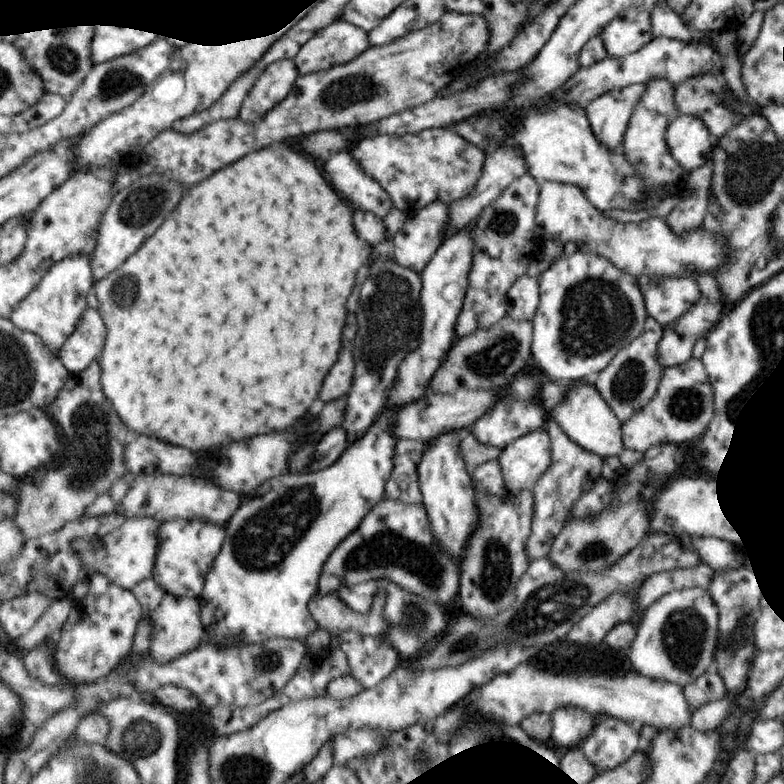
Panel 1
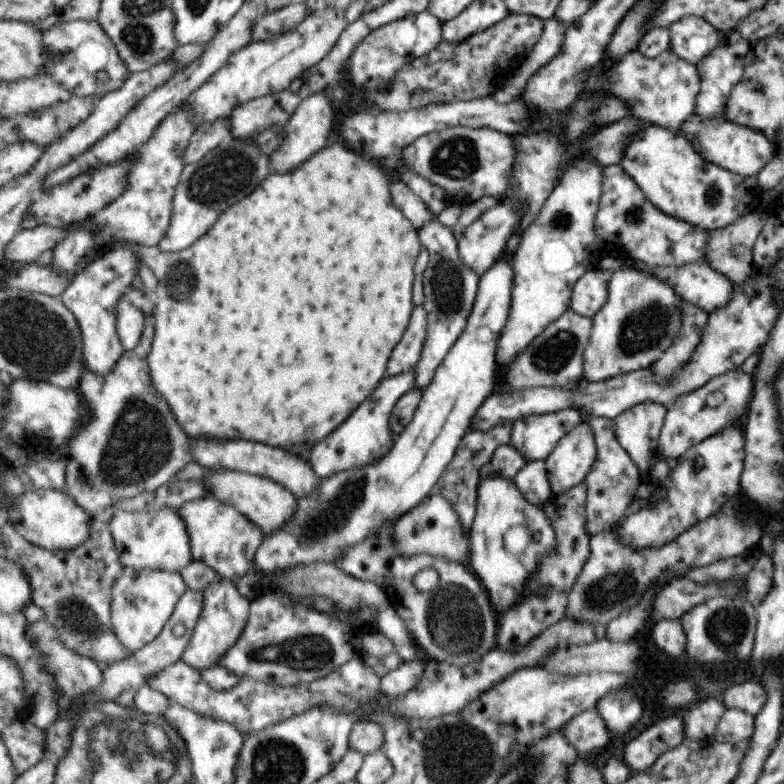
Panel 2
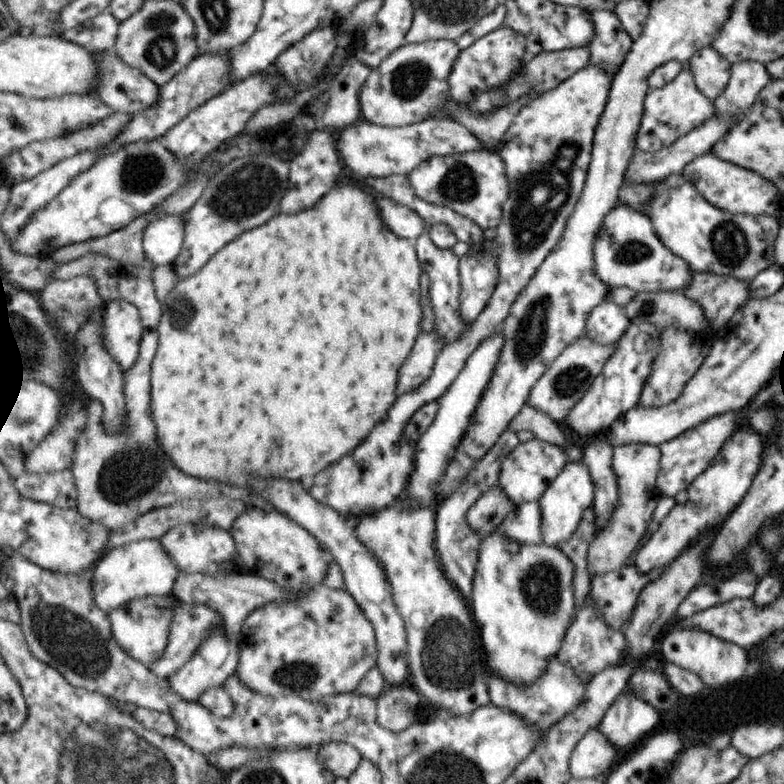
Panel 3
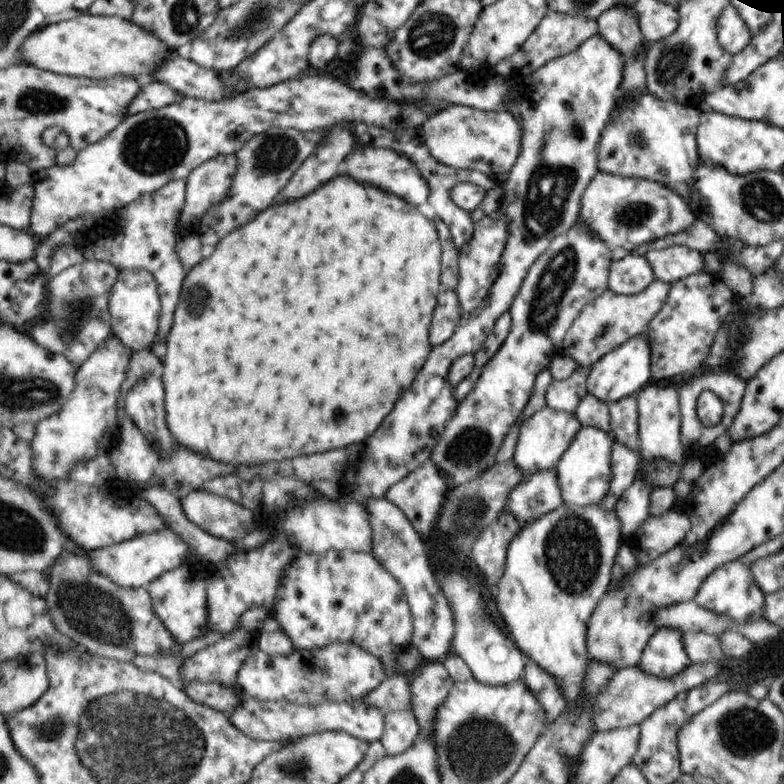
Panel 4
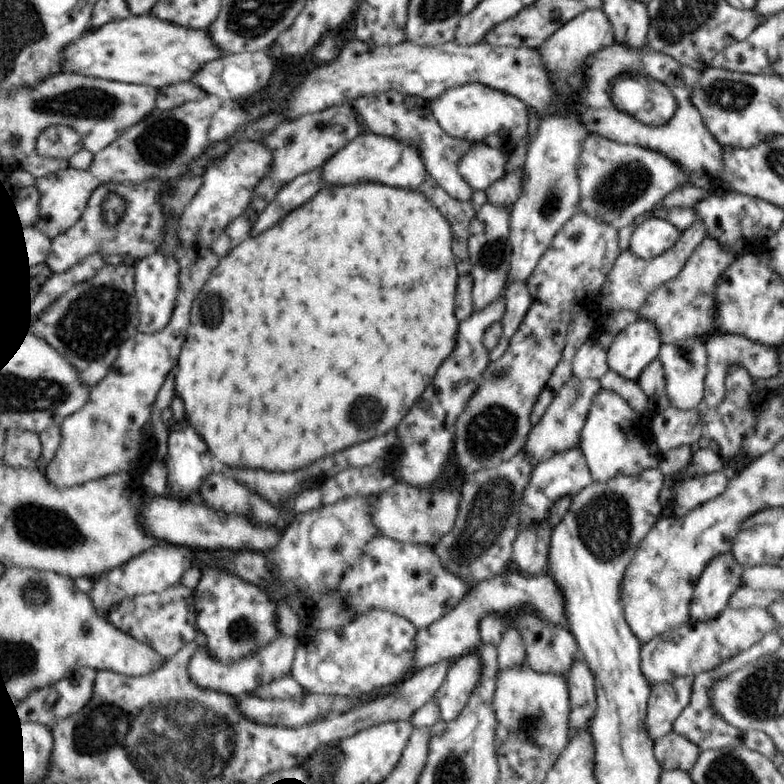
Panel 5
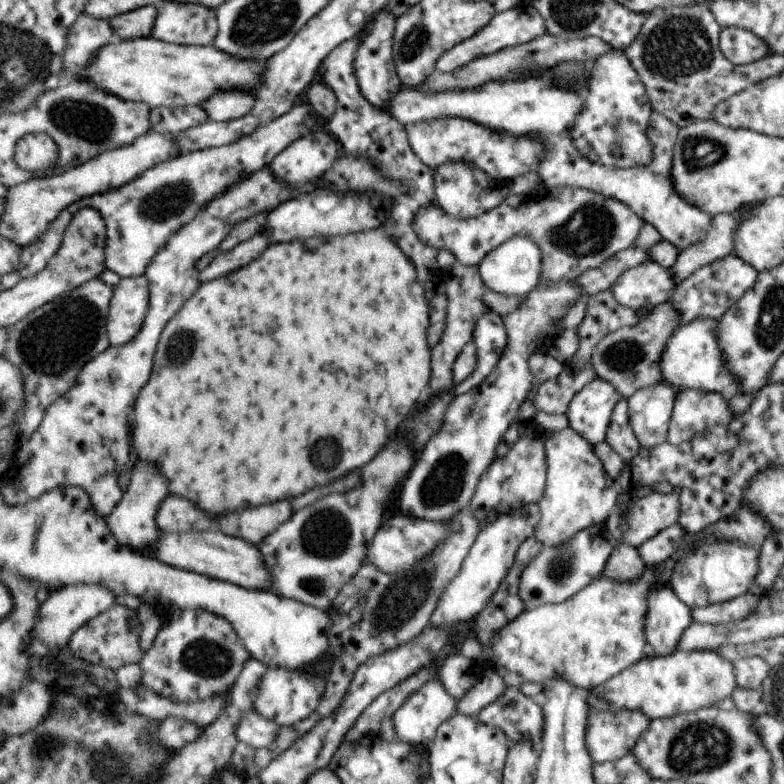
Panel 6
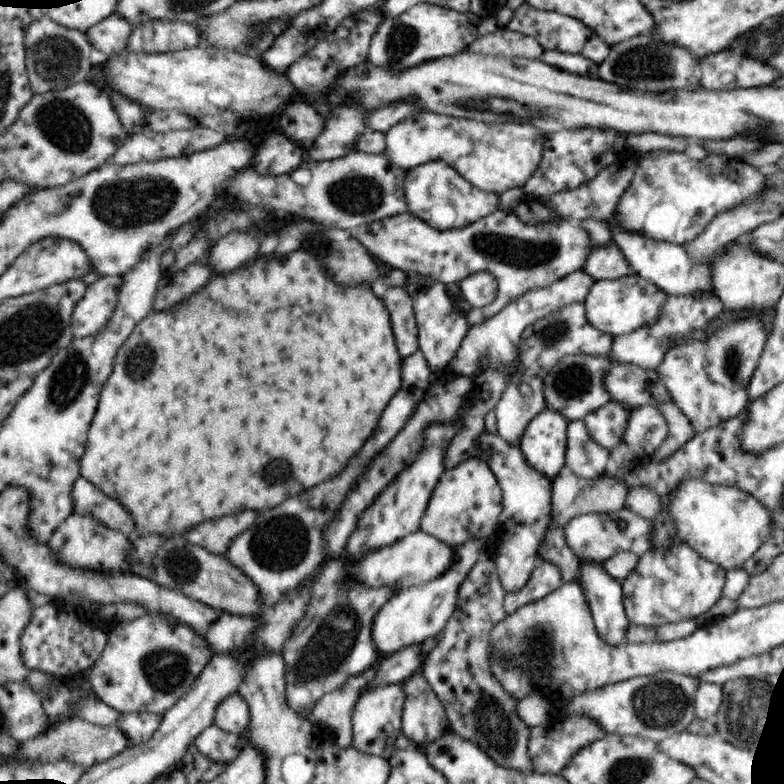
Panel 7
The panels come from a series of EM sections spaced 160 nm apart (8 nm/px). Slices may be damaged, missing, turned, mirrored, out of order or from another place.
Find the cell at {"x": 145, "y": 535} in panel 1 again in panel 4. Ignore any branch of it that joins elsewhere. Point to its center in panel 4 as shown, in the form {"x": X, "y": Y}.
{"x": 134, "y": 564}

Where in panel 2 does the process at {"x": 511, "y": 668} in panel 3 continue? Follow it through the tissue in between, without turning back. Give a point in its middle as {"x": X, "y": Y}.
{"x": 510, "y": 537}

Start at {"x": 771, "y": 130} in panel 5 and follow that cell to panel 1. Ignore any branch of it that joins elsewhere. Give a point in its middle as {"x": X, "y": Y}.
{"x": 688, "y": 139}

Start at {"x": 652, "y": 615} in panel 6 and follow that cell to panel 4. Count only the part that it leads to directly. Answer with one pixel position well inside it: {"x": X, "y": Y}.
{"x": 664, "y": 656}

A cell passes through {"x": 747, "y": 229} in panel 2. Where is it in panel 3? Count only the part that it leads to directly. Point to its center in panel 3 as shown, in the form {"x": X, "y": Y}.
{"x": 721, "y": 296}

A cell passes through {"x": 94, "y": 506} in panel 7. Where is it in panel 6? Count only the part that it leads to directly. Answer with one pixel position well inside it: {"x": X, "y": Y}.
{"x": 177, "y": 515}

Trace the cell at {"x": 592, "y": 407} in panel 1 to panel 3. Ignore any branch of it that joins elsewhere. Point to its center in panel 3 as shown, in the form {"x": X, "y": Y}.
{"x": 636, "y": 465}

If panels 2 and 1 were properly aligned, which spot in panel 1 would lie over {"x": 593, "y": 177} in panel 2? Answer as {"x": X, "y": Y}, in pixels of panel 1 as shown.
{"x": 536, "y": 178}

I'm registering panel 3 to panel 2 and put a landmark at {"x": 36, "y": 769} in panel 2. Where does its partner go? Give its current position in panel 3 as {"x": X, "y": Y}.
{"x": 19, "y": 782}

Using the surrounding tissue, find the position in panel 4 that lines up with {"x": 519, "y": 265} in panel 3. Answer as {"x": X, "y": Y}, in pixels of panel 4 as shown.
{"x": 533, "y": 224}

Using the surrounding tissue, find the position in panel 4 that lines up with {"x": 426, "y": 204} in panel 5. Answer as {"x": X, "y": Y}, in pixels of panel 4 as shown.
{"x": 416, "y": 226}

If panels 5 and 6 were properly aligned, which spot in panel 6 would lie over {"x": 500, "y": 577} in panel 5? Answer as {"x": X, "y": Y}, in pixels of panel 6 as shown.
{"x": 451, "y": 614}

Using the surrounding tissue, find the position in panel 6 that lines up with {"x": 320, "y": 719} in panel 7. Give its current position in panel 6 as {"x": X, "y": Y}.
{"x": 375, "y": 709}

